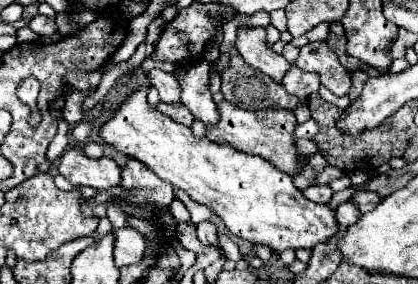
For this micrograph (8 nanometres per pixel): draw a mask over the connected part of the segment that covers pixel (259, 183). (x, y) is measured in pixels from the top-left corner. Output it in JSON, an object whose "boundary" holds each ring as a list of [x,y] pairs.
{"boundary":[[[148,87],[130,95],[114,117],[102,125],[100,137],[116,151],[146,163],[162,181],[184,189],[192,201],[210,207],[230,233],[282,253],[284,249],[312,249],[338,231],[334,211],[308,201],[302,191],[294,187],[288,173],[276,169],[262,157],[194,137],[188,127],[150,107],[146,95]]]}

